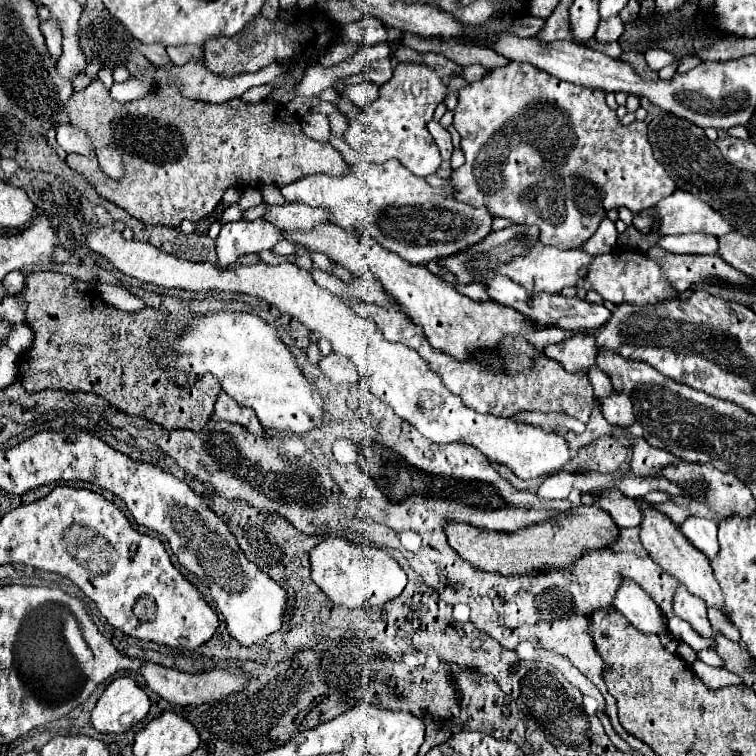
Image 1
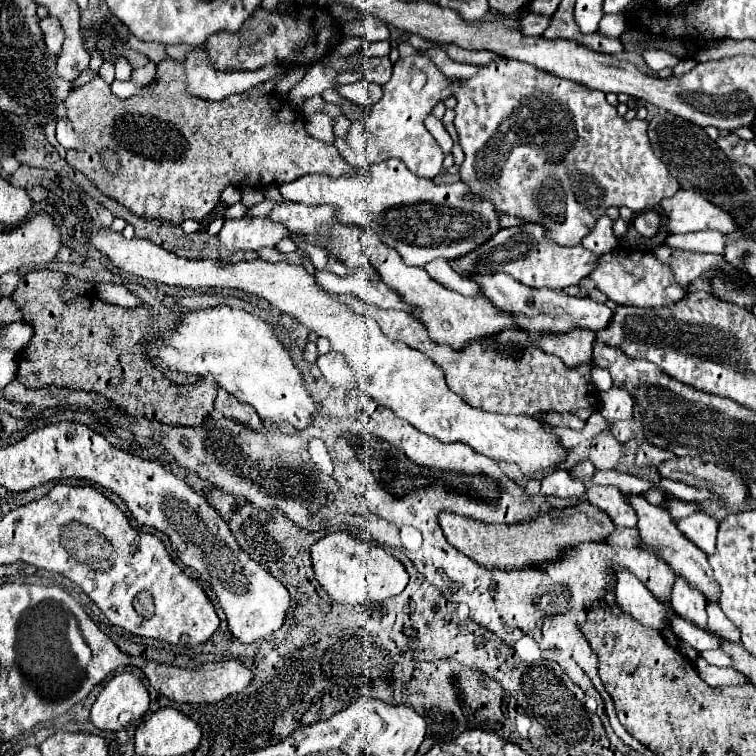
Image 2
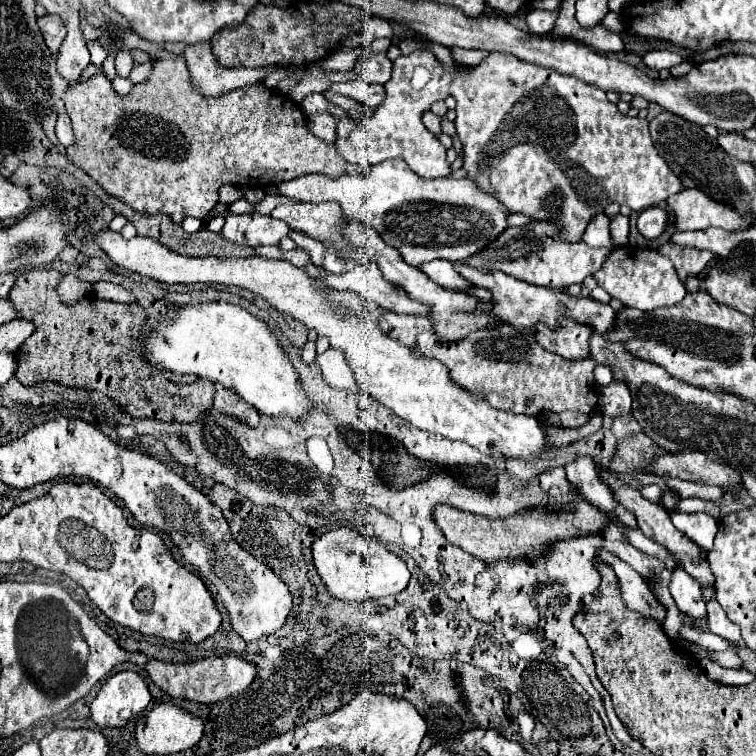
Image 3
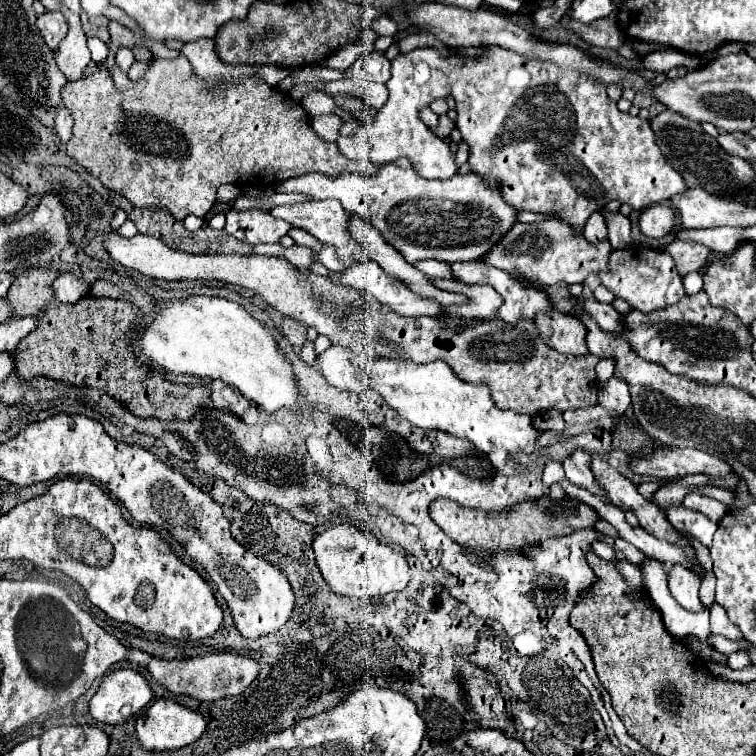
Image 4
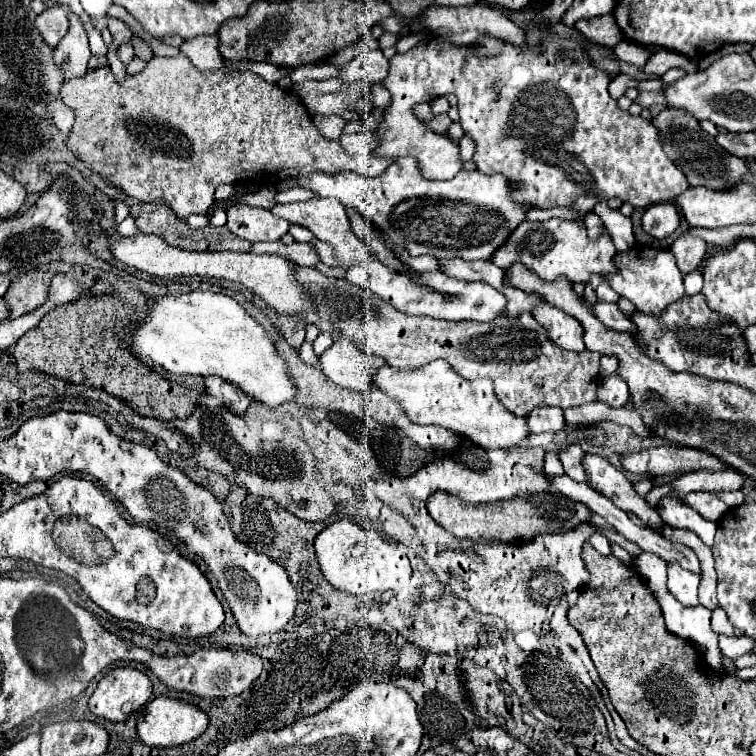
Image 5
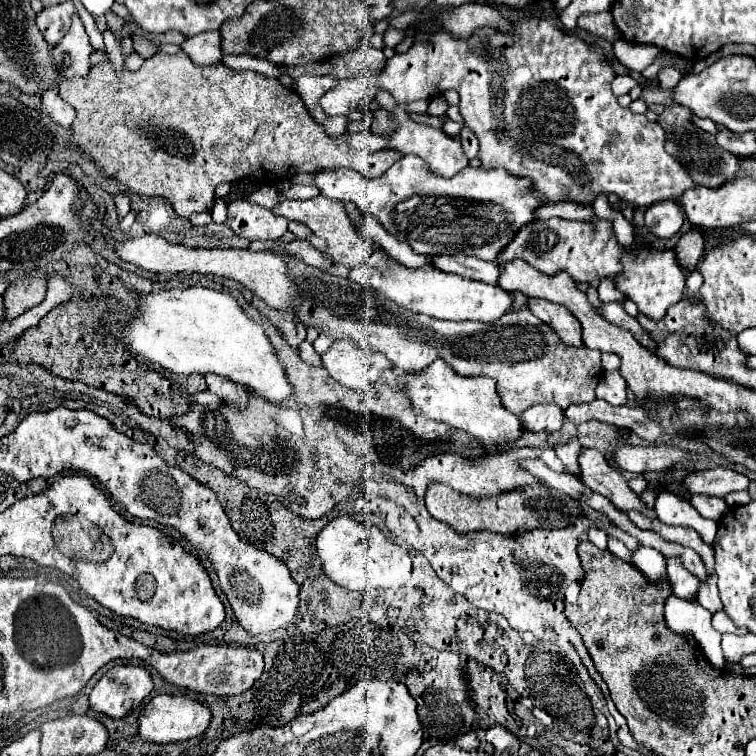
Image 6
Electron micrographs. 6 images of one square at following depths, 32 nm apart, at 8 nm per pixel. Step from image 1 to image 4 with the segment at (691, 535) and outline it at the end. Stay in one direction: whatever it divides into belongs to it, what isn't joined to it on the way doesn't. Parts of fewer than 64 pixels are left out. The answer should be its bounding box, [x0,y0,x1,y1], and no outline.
[664,506,718,546]

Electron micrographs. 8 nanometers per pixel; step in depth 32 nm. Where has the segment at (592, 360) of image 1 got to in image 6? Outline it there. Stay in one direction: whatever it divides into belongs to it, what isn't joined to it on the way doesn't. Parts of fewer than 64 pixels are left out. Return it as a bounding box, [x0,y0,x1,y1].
[528,298,582,344]

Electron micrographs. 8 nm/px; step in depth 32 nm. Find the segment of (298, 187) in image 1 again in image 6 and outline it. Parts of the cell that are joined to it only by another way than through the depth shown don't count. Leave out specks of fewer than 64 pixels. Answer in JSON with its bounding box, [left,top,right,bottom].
[314,156,548,262]

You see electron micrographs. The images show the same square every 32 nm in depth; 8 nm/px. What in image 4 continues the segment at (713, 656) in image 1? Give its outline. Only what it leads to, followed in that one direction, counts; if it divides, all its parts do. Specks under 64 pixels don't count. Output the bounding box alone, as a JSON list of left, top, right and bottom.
[726,653,750,669]

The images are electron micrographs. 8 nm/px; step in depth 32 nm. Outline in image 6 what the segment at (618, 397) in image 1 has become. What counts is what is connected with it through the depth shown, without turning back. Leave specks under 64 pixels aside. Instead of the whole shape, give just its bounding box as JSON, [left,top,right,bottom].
[596,370,628,406]

